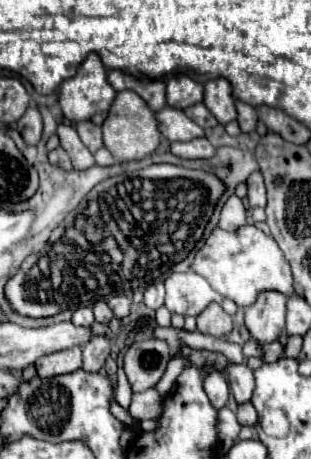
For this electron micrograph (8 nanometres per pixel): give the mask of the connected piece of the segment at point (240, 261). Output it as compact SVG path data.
M244 225L236 229L236 233L228 233L220 227L212 229L210 237L204 241L200 251L196 253L192 265L192 271L208 279L208 283L226 299L232 299L240 307L248 307L256 301L258 293L262 289L280 291L284 295L292 295L292 273L290 265L284 259L280 247L276 241L268 235L264 235L254 225Z

